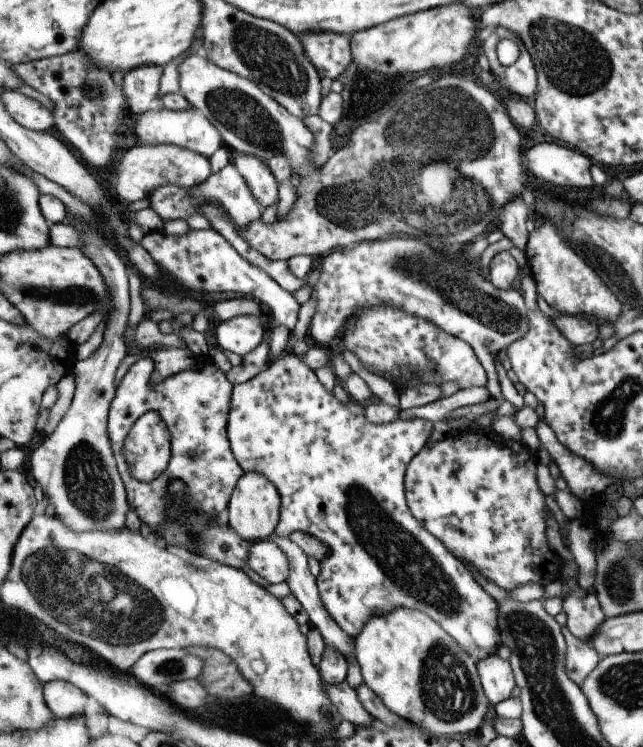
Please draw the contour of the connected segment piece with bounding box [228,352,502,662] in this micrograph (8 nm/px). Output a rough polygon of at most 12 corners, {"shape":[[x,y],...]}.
{"shape":[[286,352],[235,385],[230,443],[327,555],[357,638],[430,614],[475,662],[502,607],[411,512],[433,421],[373,424]]}

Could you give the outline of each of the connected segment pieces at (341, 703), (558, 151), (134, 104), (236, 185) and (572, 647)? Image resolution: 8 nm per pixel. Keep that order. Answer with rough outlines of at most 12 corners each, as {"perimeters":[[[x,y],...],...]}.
{"perimeters":[[[345,681],[325,683],[327,696],[357,728],[375,722]],[[537,144],[525,170],[539,182],[593,186],[593,163],[579,151]],[[164,66],[124,75],[132,117],[157,106]],[[234,162],[193,187],[216,199],[241,232],[261,218],[261,204]],[[567,625],[565,672],[577,684],[597,666],[600,656],[577,640]]]}

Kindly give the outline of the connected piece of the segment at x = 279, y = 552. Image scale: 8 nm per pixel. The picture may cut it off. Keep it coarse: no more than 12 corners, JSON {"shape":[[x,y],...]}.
{"shape":[[272,538],[253,543],[249,567],[273,585],[291,574]]}

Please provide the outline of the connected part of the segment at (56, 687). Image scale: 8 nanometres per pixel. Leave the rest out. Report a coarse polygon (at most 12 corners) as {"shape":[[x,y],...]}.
{"shape":[[53,681],[44,694],[56,718],[85,716],[90,695],[74,683]]}

